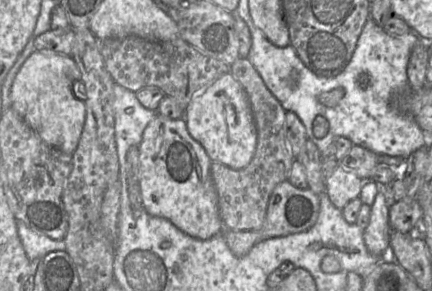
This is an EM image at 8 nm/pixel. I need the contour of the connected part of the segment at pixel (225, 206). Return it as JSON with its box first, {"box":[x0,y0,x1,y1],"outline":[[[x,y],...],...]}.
{"box":[210,57,293,231],"outline":[[[238,57],[230,73],[244,89],[257,129],[257,144],[249,164],[239,170],[219,162],[210,165],[211,179],[216,194],[219,215],[226,230],[257,231],[264,224],[269,197],[273,189],[289,177],[293,159],[285,139],[285,110],[269,91],[257,70],[246,58]]]}

